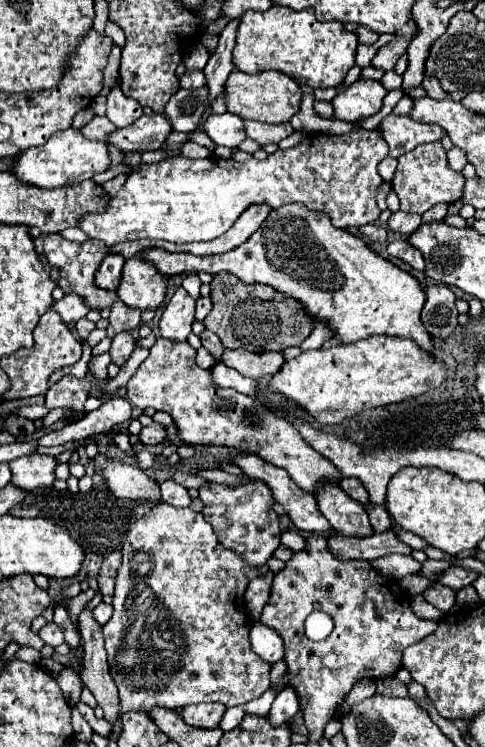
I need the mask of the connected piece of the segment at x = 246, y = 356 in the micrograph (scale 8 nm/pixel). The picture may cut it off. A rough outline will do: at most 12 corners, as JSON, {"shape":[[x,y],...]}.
{"shape":[[226,349],[224,365],[244,377],[268,377],[282,369],[282,351]]}

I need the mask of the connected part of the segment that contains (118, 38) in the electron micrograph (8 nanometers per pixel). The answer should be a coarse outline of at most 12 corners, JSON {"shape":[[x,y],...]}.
{"shape":[[116,23],[106,25],[106,33],[120,49],[124,47],[124,31]]}

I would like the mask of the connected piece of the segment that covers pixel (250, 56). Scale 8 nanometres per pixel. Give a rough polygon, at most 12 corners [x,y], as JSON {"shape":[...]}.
{"shape":[[314,9],[246,11],[234,65],[342,85],[358,39]]}

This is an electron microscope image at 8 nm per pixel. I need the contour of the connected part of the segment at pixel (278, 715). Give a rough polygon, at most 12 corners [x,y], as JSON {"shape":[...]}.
{"shape":[[284,687],[268,719],[274,727],[290,723],[300,709],[296,689]]}

